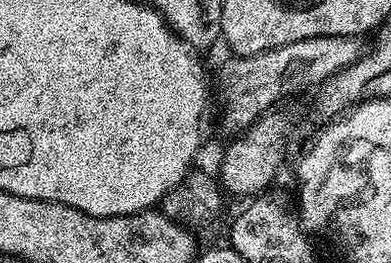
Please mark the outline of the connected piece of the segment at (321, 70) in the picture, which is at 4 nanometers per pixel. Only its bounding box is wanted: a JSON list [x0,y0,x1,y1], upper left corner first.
[215,36,363,136]

